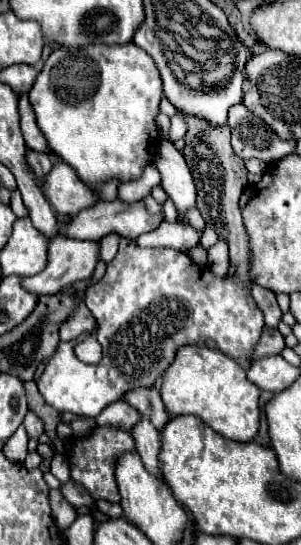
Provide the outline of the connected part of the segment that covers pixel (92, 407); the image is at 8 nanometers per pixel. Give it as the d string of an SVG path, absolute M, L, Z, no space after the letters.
M132 239L120 241L120 249L116 257L108 263L106 275L86 291L84 303L98 321L96 339L102 345L100 363L88 365L74 355L74 347L88 339L88 333L82 333L76 341L58 343L58 349L54 351L54 355L50 357L48 365L44 367L38 379L38 391L50 407L54 407L60 413L72 413L78 417L96 417L106 405L122 399L126 391L134 387L154 385L154 381L172 363L176 349L182 345L204 343L212 339L218 343L218 349L224 355L236 361L248 359L252 345L258 341L264 327L262 311L258 309L254 299L244 291L244 287L234 283L232 275L220 279L208 267L200 269L188 257L188 253L174 249L158 249L158 247L140 249L134 245Z

